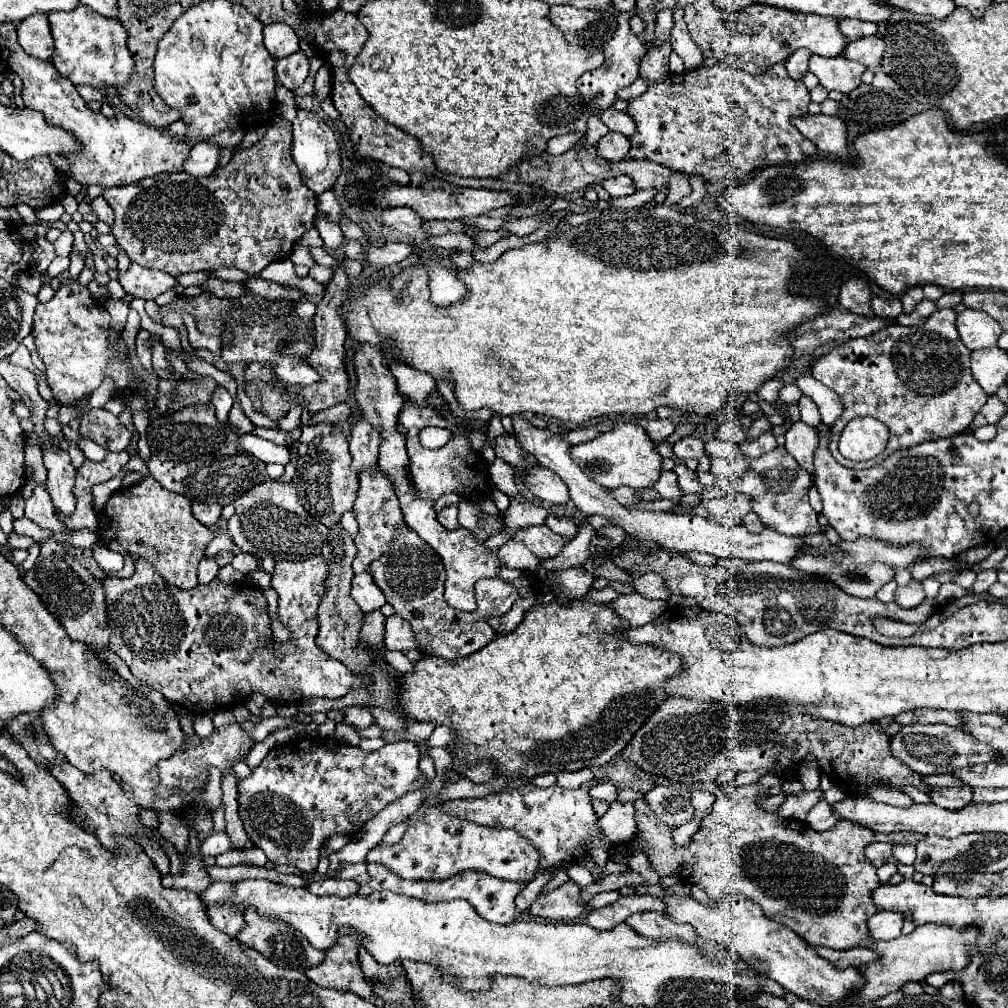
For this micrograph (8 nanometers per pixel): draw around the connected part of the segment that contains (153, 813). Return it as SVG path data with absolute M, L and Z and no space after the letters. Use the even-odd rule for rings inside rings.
M145 809L139 813L139 819L145 827L155 827L155 825L159 825L159 811L157 809Z

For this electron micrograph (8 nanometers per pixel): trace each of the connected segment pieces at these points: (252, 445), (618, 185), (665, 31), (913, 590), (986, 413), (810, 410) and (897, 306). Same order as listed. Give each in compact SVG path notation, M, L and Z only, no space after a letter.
M243 435L239 439L239 447L241 447L241 451L253 453L257 459L261 459L265 463L281 463L281 465L287 465L291 461L289 447L275 445L271 441L259 439L255 435Z
M617 175L613 179L605 179L601 183L601 187L611 195L611 197L625 197L625 195L633 195L635 191L635 183L627 177L627 175Z
M663 9L657 13L655 17L655 47L663 45L669 39L669 31L673 27L673 11L671 9Z
M911 581L909 585L895 589L895 603L899 607L909 609L909 607L919 605L923 599L925 599L925 591L923 591L923 585L919 581Z
M991 395L989 401L979 411L979 415L975 415L975 423L971 425L971 429L979 425L987 425L987 423L997 423L1005 415L1005 411L1007 411L1007 405L997 395Z
M803 395L803 397L799 399L799 409L801 409L801 421L803 421L803 423L815 427L815 425L821 421L821 417L819 417L819 409L817 409L817 405L813 403L811 397Z
M873 297L871 299L871 307L873 307L873 311L875 311L877 317L887 319L887 321L893 321L899 313L903 313L903 305L901 305L899 297L889 297L889 299Z

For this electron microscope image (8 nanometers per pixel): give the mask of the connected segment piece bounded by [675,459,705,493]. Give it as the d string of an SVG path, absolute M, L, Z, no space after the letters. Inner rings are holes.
M677 459L677 467L675 467L675 473L679 477L679 485L685 493L701 493L705 487L699 483L699 477L695 471L687 469L685 463L681 459Z

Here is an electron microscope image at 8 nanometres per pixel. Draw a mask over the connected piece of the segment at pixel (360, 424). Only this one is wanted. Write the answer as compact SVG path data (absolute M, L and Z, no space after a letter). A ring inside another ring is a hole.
M359 419L353 427L351 441L349 441L349 451L353 455L351 467L357 475L361 475L363 471L375 471L379 443L381 437L375 431L375 427L371 427L365 419Z

